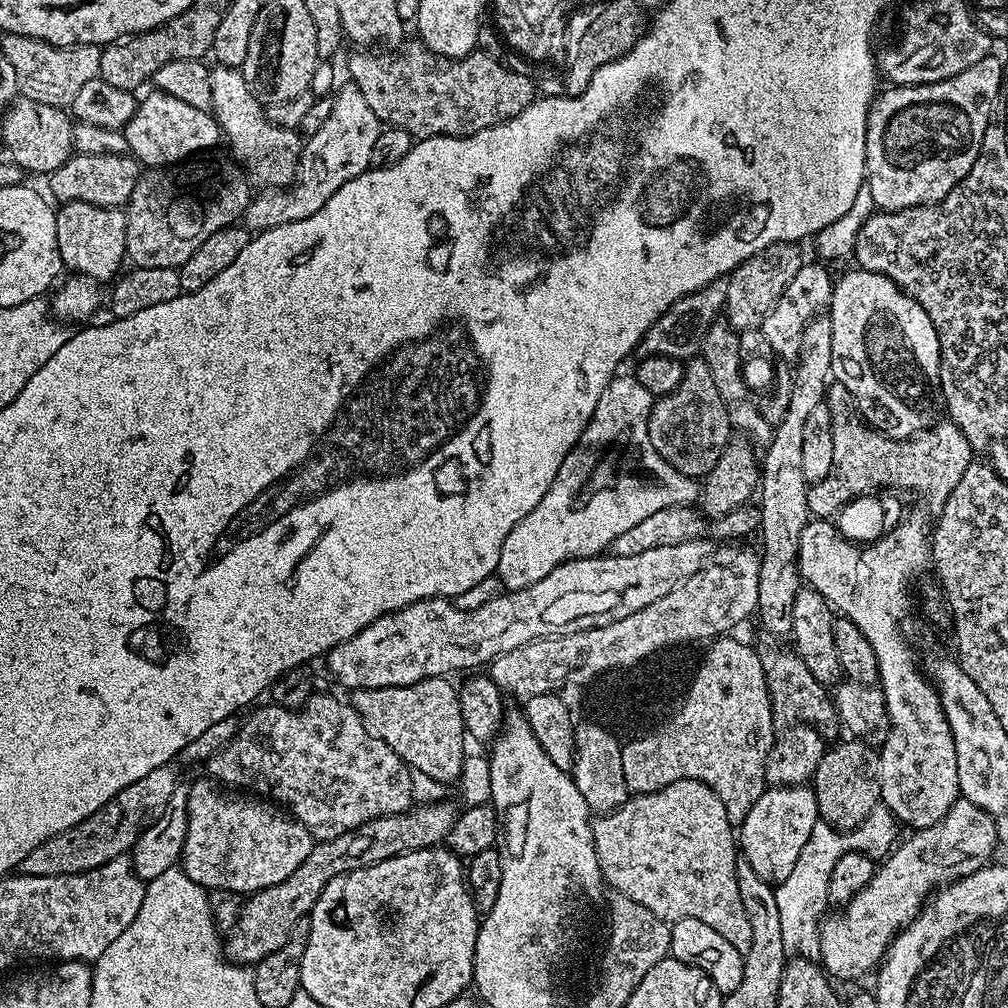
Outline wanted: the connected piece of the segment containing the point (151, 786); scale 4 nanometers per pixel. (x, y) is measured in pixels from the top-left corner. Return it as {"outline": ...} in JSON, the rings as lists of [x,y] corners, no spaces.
{"outline":[[[165,766],[150,770],[146,778],[130,782],[130,786],[122,788],[118,795],[106,802],[106,806],[90,814],[90,818],[78,822],[78,826],[70,826],[70,830],[62,830],[62,834],[54,834],[54,838],[46,838],[42,846],[34,846],[34,850],[30,850],[26,858],[22,858],[19,871],[25,876],[69,876],[100,868],[106,862],[125,855],[137,838],[155,820],[162,818],[178,787],[174,769],[175,767]]]}

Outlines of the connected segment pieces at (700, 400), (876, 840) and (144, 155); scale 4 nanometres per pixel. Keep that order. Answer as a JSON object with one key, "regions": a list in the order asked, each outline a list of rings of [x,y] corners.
{"regions":[[[[703,358],[689,359],[684,364],[682,382],[670,394],[653,399],[652,409],[648,415],[648,433],[650,446],[674,466],[684,476],[703,478],[718,458],[722,458],[722,450],[734,436],[730,418],[726,414],[726,406],[722,406],[722,397],[714,386],[714,377],[710,374],[710,366],[706,366]]],[[[822,819],[817,820],[814,830],[810,830],[810,838],[806,838],[806,846],[802,846],[802,854],[798,854],[798,862],[794,862],[790,878],[775,885],[778,914],[782,918],[782,942],[789,953],[800,958],[819,957],[820,926],[825,915],[824,906],[829,903],[828,883],[838,858],[851,852],[861,852],[867,857],[872,852],[880,855],[880,858],[887,855],[885,852],[890,846],[889,838],[880,835],[879,830],[871,824],[865,822],[856,828],[841,830],[833,828]]],[[[149,91],[149,96],[137,103],[134,118],[122,129],[128,152],[140,161],[145,169],[166,168],[187,161],[195,152],[204,152],[221,143],[220,124],[211,112],[194,110],[179,98],[170,98],[165,92]]]]}

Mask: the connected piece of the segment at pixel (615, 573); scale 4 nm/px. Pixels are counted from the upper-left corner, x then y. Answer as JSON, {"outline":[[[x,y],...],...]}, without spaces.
{"outline":[[[704,539],[683,540],[678,546],[658,546],[654,550],[642,550],[642,554],[630,554],[630,558],[601,554],[583,556],[581,560],[565,560],[563,564],[550,570],[550,574],[546,574],[542,582],[534,582],[534,586],[526,586],[517,592],[499,593],[484,604],[469,607],[467,610],[457,608],[451,599],[442,596],[419,600],[396,612],[379,616],[374,622],[370,622],[370,626],[354,634],[354,638],[330,649],[326,654],[328,672],[342,687],[348,688],[347,690],[410,686],[426,678],[447,677],[452,674],[448,672],[456,672],[459,668],[483,669],[480,667],[483,664],[484,667],[489,665],[494,657],[518,650],[518,646],[532,640],[610,626],[610,622],[618,622],[618,618],[626,618],[629,614],[650,606],[650,602],[658,602],[662,594],[670,594],[674,586],[702,570],[714,552],[714,545],[711,544],[713,541]]]}

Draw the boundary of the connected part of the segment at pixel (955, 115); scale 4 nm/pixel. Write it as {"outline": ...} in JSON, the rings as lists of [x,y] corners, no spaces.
{"outline":[[[999,55],[982,58],[978,66],[954,74],[942,82],[929,84],[905,84],[888,86],[877,95],[868,112],[866,130],[866,154],[864,170],[866,173],[866,192],[872,195],[877,209],[897,212],[903,208],[913,208],[919,204],[937,204],[974,166],[982,146],[982,134],[986,134],[988,121],[993,119],[992,107],[1000,96],[1000,83],[1004,80],[1004,68]]]}

